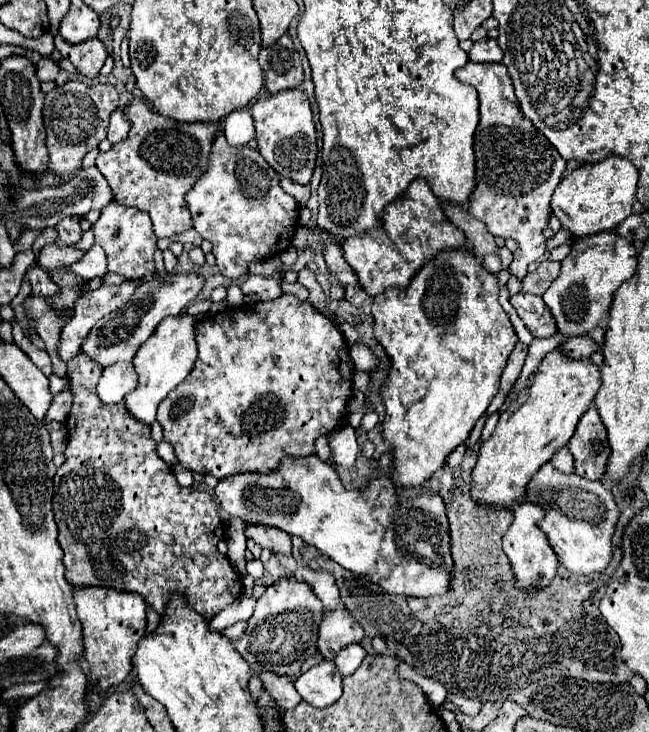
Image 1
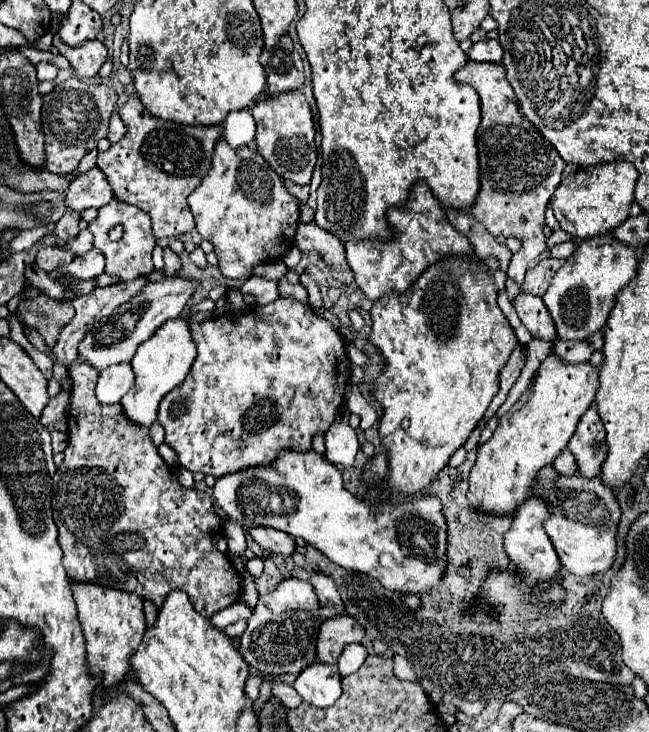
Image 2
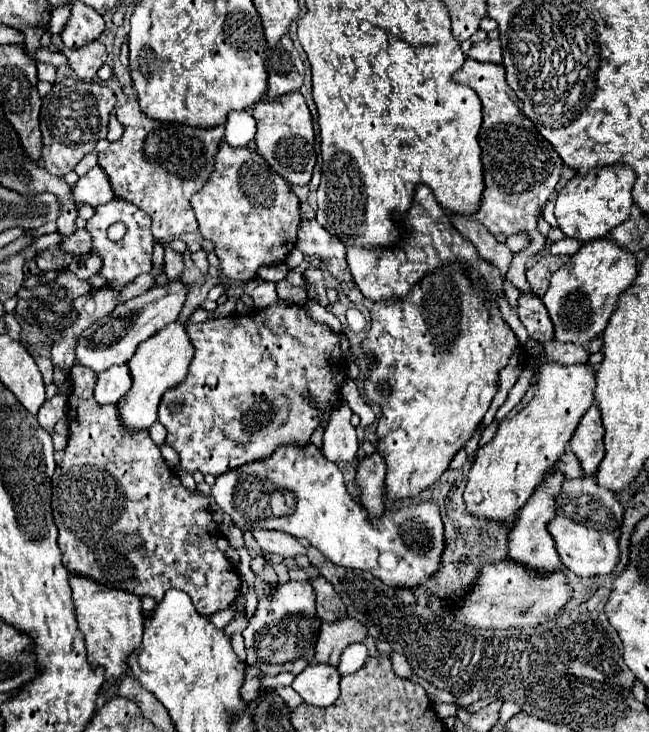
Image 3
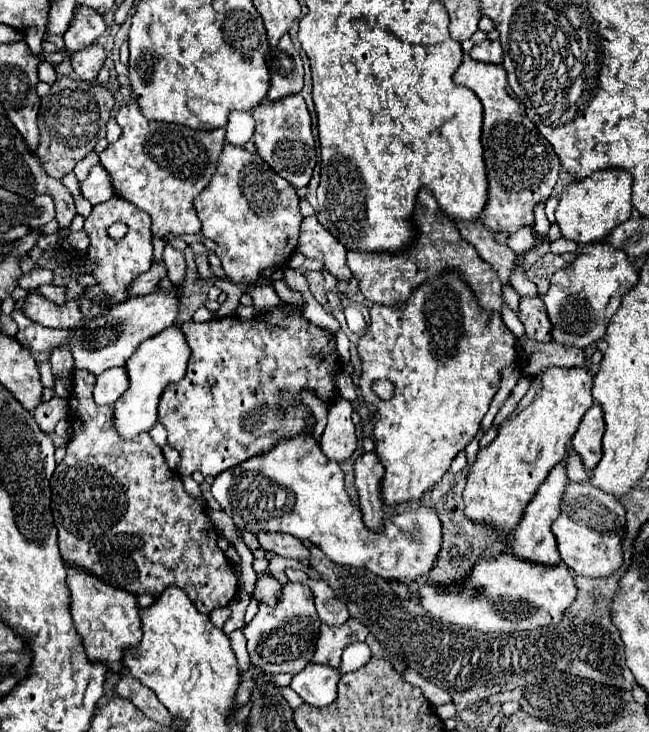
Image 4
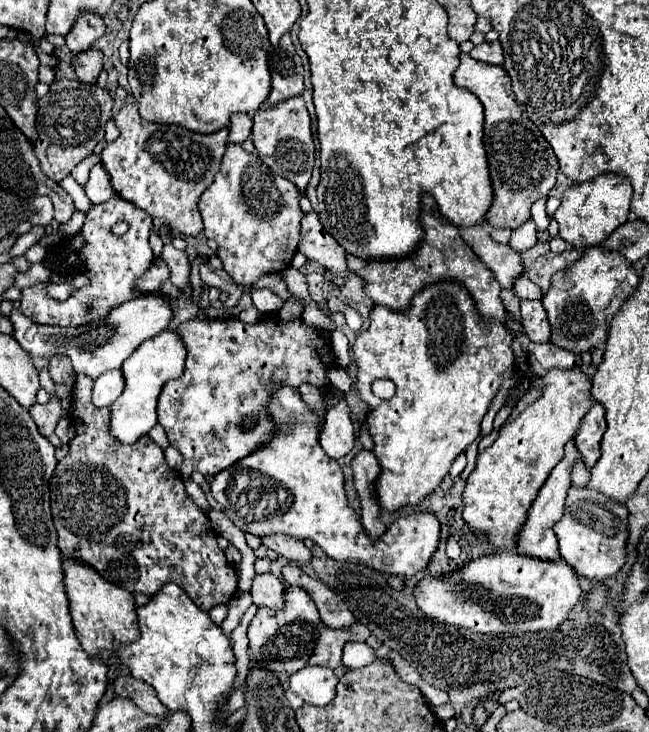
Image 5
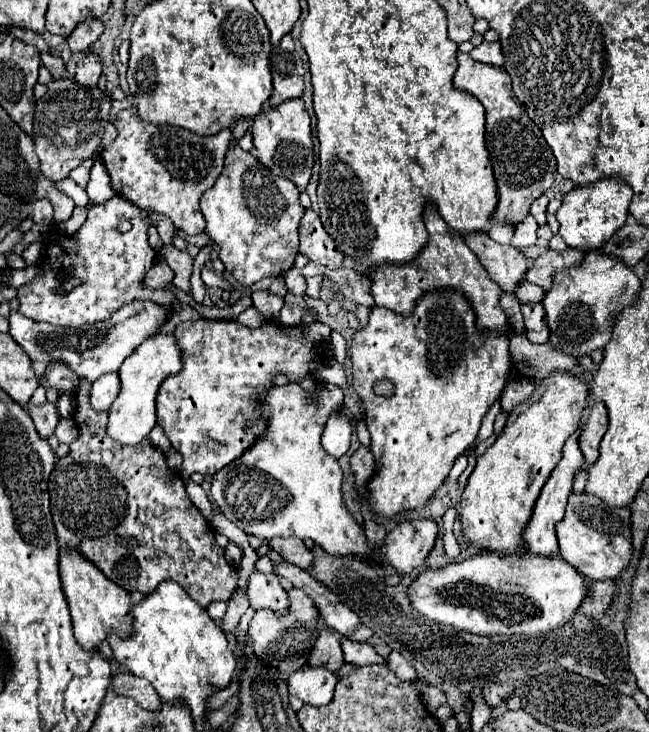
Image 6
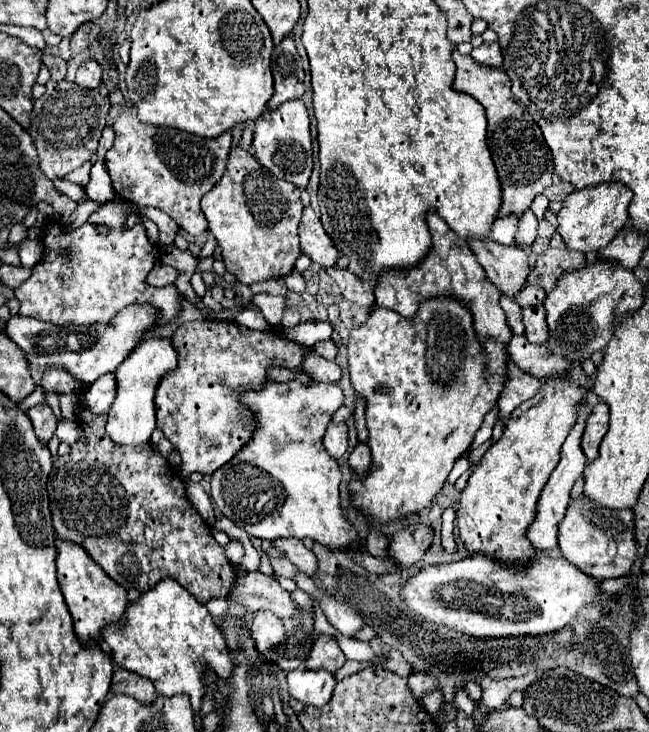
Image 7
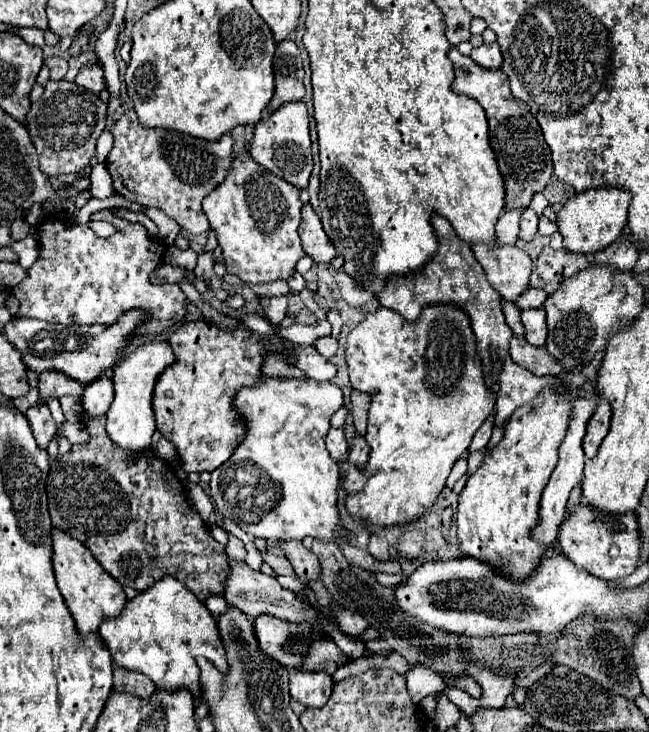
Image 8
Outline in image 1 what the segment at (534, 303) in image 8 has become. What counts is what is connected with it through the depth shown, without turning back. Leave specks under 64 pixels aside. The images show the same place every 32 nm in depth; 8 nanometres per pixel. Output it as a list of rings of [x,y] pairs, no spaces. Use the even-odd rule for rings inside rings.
[[[466,62],[464,68],[456,70],[456,78],[472,84],[480,98],[480,124],[474,136],[478,180],[476,196],[472,196],[468,212],[484,222],[494,237],[514,238],[520,244],[514,252],[510,274],[522,280],[530,262],[536,262],[546,252],[542,230],[548,226],[550,196],[562,180],[566,160],[560,158],[558,150],[522,116],[504,64]]]

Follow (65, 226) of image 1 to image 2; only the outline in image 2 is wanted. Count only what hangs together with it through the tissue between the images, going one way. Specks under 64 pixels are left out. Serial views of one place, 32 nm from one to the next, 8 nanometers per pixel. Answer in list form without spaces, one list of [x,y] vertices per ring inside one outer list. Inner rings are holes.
[[[66,210],[64,212],[64,216],[58,220],[58,224],[56,224],[56,234],[58,234],[58,238],[60,240],[72,240],[76,234],[78,234],[78,220],[80,220],[80,214],[78,212],[74,212],[74,210]]]

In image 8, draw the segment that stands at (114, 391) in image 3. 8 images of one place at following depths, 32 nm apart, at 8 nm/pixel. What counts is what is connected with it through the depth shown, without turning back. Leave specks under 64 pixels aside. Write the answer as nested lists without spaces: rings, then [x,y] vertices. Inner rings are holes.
[[[108,376],[98,378],[92,384],[88,384],[82,394],[84,414],[88,418],[102,418],[112,404],[112,394],[114,394],[112,380]]]

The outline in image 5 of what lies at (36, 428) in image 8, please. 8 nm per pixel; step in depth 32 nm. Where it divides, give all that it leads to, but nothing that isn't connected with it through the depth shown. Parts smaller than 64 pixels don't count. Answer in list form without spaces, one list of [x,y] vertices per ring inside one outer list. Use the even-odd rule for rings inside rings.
[[[54,398],[46,404],[34,404],[30,408],[30,416],[34,418],[36,426],[38,426],[38,432],[42,436],[52,436],[54,434],[54,428],[58,424],[58,420],[62,418],[62,406],[60,406],[60,400]]]

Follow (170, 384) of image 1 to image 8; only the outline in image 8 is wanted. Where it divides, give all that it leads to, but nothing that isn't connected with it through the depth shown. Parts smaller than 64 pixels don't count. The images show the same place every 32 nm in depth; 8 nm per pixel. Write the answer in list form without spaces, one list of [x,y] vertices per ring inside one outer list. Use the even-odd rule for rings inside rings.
[[[150,342],[140,346],[136,352],[132,352],[128,358],[124,358],[112,374],[114,382],[114,402],[106,414],[106,430],[110,440],[132,452],[146,452],[152,446],[152,436],[156,432],[154,412],[152,412],[152,388],[158,378],[158,374],[174,362],[174,354],[168,346],[168,342]]]

